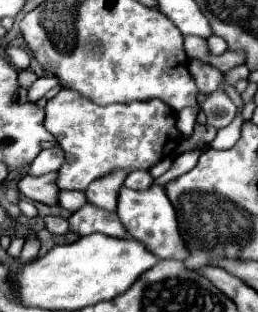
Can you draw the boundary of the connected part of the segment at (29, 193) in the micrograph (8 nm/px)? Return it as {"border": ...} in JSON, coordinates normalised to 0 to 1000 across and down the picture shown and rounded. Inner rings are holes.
{"border":[[[174,554],[159,567],[128,561],[89,561],[66,580],[66,606],[120,644],[151,644],[174,657],[213,657],[221,651],[221,593],[213,593],[213,554]]]}

